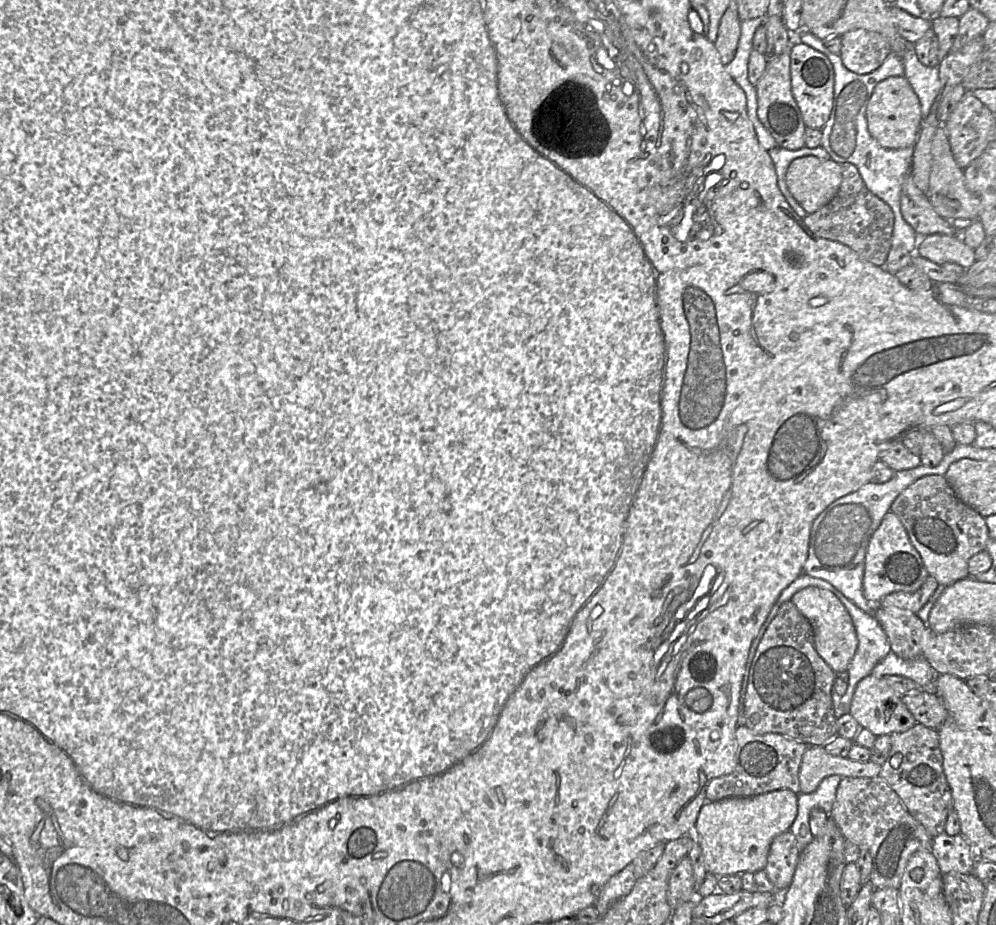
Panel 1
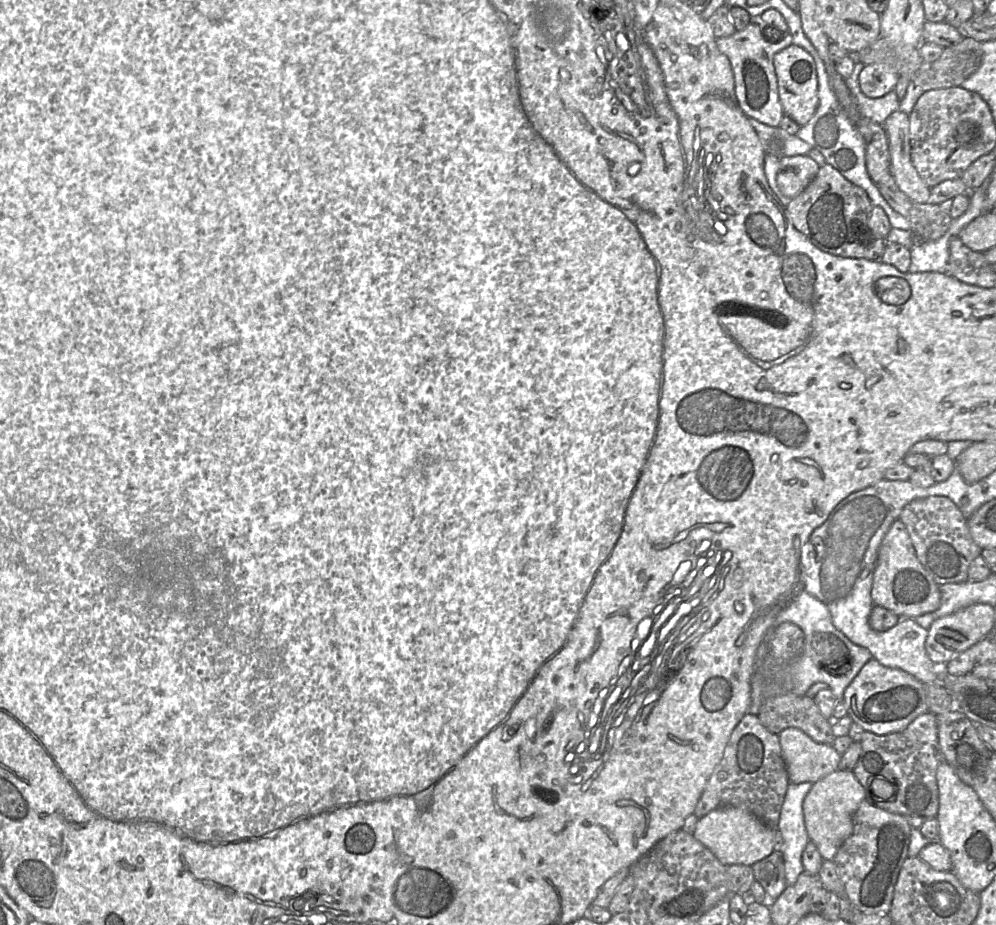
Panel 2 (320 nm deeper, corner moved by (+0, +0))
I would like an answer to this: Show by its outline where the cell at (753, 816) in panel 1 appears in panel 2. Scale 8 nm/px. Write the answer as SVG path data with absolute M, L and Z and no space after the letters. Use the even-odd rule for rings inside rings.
M724 806L698 819L693 836L723 865L752 866L774 852L776 831L778 830L767 827L745 808Z

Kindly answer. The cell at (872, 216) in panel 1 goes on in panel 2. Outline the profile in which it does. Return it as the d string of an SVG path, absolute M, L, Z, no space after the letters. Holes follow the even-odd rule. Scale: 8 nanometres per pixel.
M826 163L807 187L788 202L786 211L794 227L819 249L840 257L880 260L886 238L878 238L869 226L872 207L862 188Z

